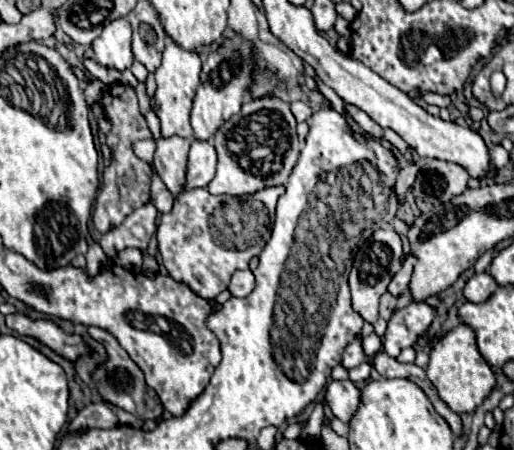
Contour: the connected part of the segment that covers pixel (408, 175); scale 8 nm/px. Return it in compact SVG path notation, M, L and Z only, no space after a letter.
M407 163L407 165L401 167L399 177L397 177L397 185L395 185L395 191L397 191L397 199L399 199L399 201L403 201L407 189L415 183L417 171L420 171L420 168L417 167L417 163Z

